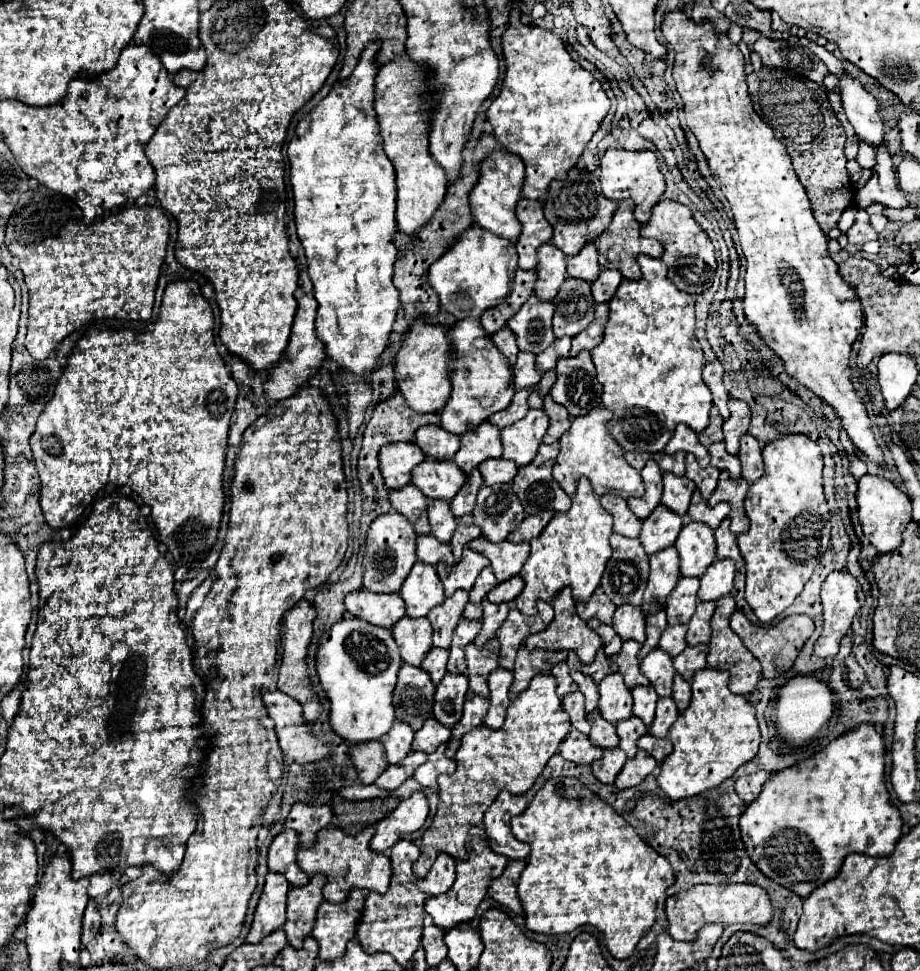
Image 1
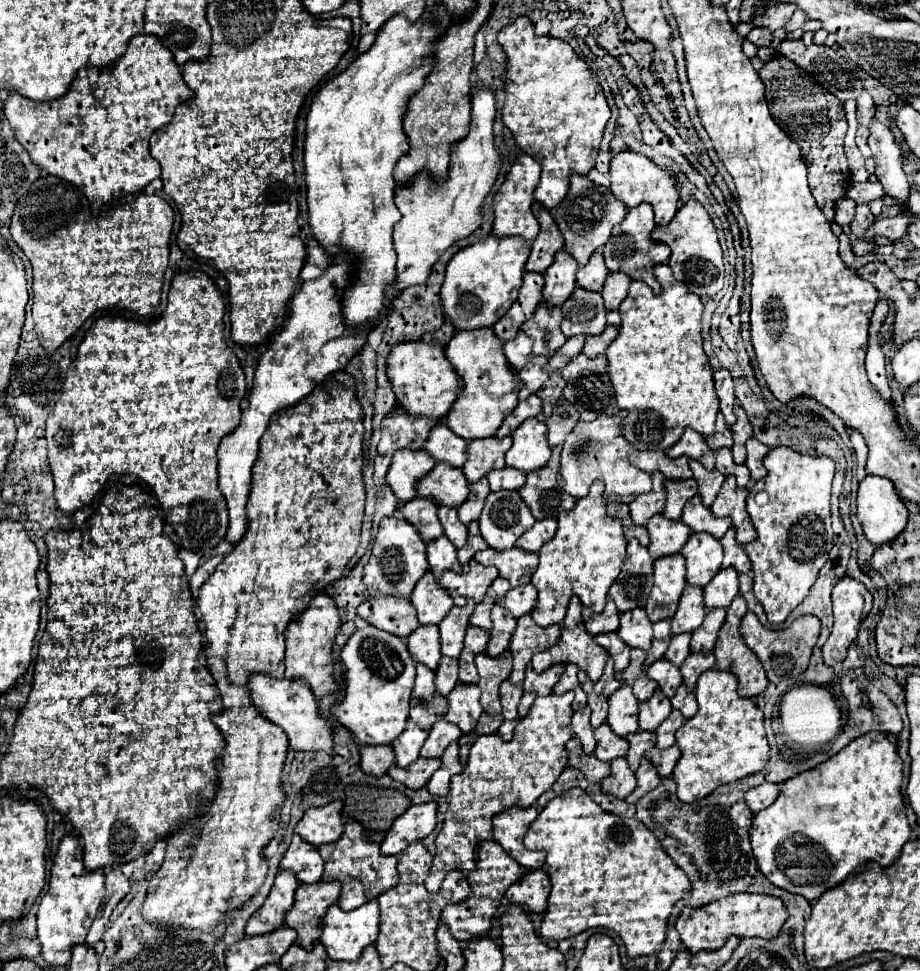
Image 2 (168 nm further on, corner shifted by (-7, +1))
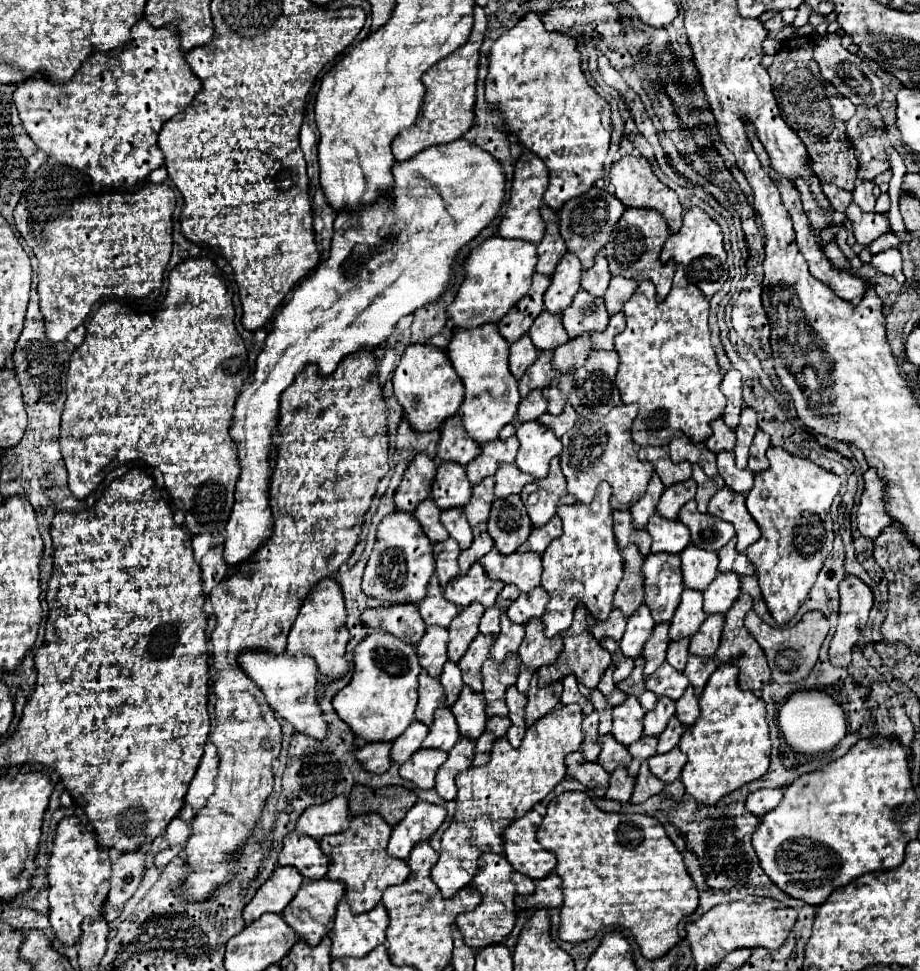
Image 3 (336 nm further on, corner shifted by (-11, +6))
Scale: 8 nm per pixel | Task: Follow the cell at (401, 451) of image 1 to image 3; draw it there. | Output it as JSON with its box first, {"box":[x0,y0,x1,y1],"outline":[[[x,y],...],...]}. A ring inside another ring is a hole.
{"box":[395,453,435,513],"outline":[[[427,453],[415,455],[409,463],[401,485],[395,491],[395,505],[399,511],[413,513],[419,501],[427,499],[431,493],[431,481],[435,479],[435,463],[429,459]]]}

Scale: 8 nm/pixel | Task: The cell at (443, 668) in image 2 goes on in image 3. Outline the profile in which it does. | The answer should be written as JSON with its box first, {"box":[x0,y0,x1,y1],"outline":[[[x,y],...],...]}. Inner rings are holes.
{"box":[439,661,463,707],"outline":[[[447,661],[445,663],[445,669],[439,677],[443,689],[445,689],[445,697],[447,697],[447,707],[451,707],[457,699],[459,699],[459,693],[463,689],[463,681],[461,681],[461,671],[457,667],[457,663],[451,663]]]}

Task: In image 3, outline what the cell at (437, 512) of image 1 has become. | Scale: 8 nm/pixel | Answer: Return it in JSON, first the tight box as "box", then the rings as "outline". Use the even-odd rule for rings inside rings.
{"box":[441,507,473,549],"outline":[[[459,507],[445,509],[441,513],[441,523],[449,531],[449,535],[459,543],[459,549],[467,549],[471,545],[473,533],[471,533],[471,525],[463,517],[463,509],[459,509]]]}

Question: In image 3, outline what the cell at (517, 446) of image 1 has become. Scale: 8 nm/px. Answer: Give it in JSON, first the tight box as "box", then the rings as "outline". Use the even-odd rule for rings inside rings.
{"box":[515,421,561,477],"outline":[[[529,421],[519,425],[517,439],[521,443],[515,461],[517,467],[533,477],[547,477],[549,461],[561,453],[561,441],[555,433],[537,421]]]}

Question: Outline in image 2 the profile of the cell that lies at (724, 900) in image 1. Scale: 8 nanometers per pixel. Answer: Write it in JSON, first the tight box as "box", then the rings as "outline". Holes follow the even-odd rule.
{"box":[677,894,787,952],"outline":[[[729,894],[727,898],[719,898],[709,902],[707,906],[693,908],[691,914],[677,918],[677,932],[689,952],[699,950],[717,950],[723,946],[727,936],[735,934],[739,938],[745,936],[761,936],[775,938],[787,920],[787,910],[783,902],[775,896],[767,894]]]}

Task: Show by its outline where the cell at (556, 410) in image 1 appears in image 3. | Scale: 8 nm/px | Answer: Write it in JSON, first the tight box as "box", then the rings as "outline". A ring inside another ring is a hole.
{"box":[537,405,577,437],"outline":[[[567,405],[565,411],[563,411],[559,417],[555,417],[555,415],[551,415],[551,413],[543,413],[537,421],[539,421],[541,425],[549,427],[557,437],[563,437],[563,433],[567,433],[567,431],[573,427],[573,423],[577,421],[577,413],[575,413],[575,409],[573,409],[571,405]]]}

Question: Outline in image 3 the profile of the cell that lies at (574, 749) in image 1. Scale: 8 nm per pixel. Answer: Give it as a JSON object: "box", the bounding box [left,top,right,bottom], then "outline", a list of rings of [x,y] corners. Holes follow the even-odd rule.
{"box":[567,753,609,797],"outline":[[[571,753],[567,757],[567,777],[583,783],[589,791],[595,793],[595,797],[605,797],[609,787],[609,773],[605,773],[605,769],[597,763],[585,761],[581,753]]]}

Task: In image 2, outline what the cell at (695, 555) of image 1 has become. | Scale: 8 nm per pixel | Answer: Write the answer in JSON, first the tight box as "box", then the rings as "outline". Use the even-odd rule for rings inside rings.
{"box":[681,534,723,586],"outline":[[[691,534],[681,554],[687,560],[687,582],[705,586],[721,568],[723,546],[711,534]]]}

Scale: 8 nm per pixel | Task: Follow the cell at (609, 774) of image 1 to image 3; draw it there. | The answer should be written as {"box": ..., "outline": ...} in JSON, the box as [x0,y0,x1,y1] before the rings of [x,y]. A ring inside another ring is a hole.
{"box":[605,767,635,803],"outline":[[[619,767],[615,769],[615,773],[611,773],[611,781],[609,781],[609,789],[605,797],[619,803],[627,803],[629,797],[633,795],[633,785],[635,785],[635,779],[629,777],[625,767]]]}

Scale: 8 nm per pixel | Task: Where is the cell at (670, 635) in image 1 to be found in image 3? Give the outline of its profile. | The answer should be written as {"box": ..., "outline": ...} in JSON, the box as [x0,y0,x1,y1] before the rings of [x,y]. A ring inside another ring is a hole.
{"box":[667,639,689,671],"outline":[[[689,639],[669,643],[667,663],[669,663],[673,669],[683,671],[683,669],[685,669],[685,663],[687,663],[687,657],[689,657]]]}

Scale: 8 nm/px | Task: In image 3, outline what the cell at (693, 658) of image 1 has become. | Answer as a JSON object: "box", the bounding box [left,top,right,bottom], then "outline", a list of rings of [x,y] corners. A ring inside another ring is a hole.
{"box":[683,655,717,697],"outline":[[[695,655],[689,657],[687,667],[685,667],[683,673],[687,675],[689,683],[693,685],[697,697],[703,693],[703,687],[705,687],[707,679],[711,677],[711,673],[713,673],[715,669],[717,669],[717,665],[715,665],[713,659],[707,659],[707,657],[695,657]]]}

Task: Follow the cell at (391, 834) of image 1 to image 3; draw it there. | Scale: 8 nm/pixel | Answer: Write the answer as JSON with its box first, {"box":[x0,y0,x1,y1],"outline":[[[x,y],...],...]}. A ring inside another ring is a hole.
{"box":[387,801,447,859],"outline":[[[417,801],[403,821],[393,827],[387,853],[397,859],[407,859],[417,843],[431,839],[431,835],[441,827],[445,815],[447,811],[443,807]]]}

